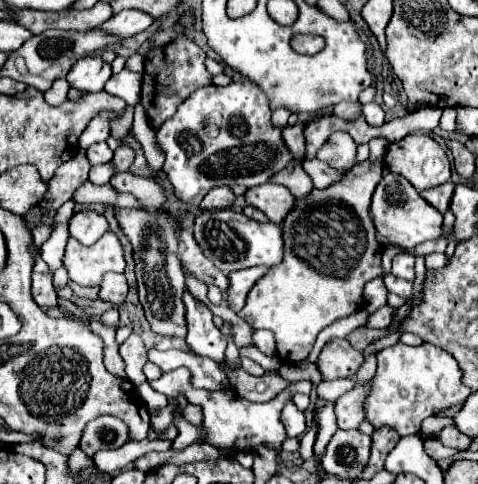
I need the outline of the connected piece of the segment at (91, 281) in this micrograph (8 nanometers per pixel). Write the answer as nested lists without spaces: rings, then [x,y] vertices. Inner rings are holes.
[[[109,230],[93,246],[83,246],[75,238],[69,238],[63,266],[69,270],[69,278],[81,286],[99,286],[105,272],[123,272],[123,248],[119,238]]]

